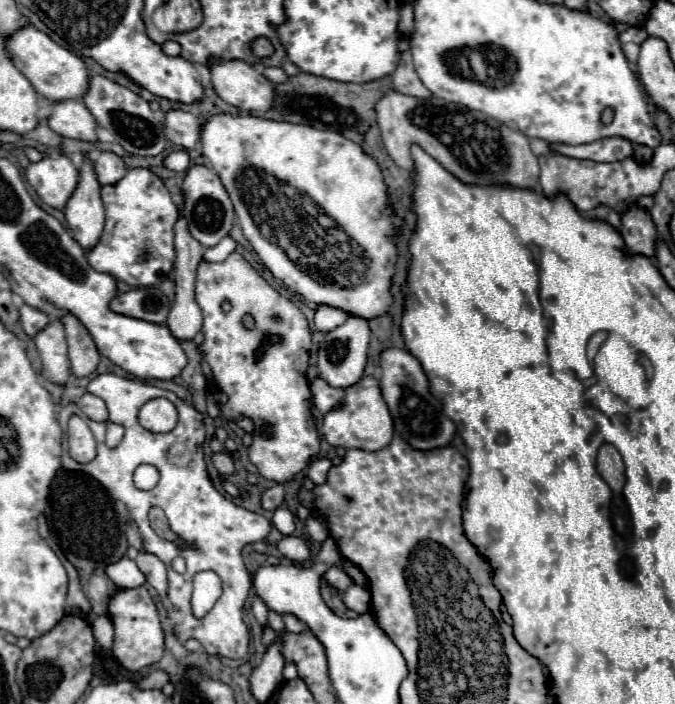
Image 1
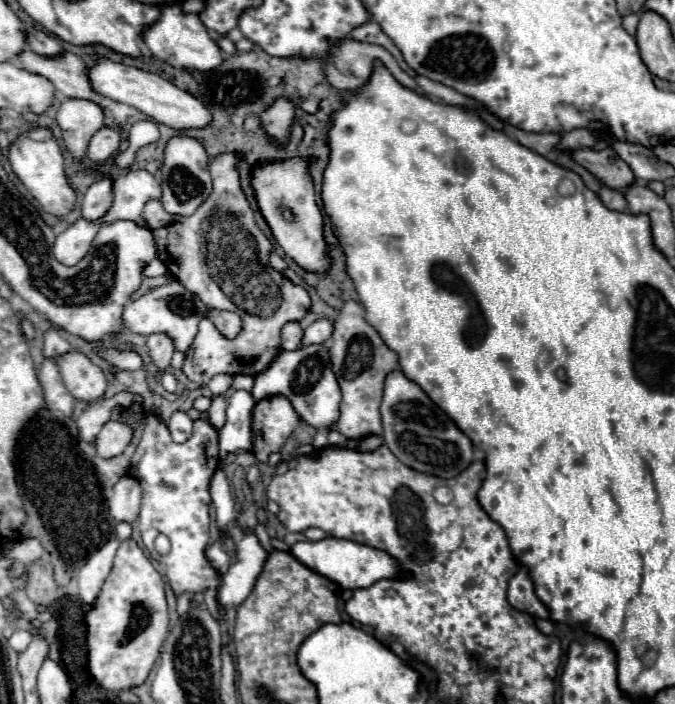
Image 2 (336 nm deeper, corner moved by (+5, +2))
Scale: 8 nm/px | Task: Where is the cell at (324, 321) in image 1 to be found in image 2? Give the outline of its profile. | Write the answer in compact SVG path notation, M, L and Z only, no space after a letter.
M326 318L322 320L316 320L312 326L308 326L304 330L304 338L302 338L302 344L324 344L326 340L330 340L334 332L334 324Z

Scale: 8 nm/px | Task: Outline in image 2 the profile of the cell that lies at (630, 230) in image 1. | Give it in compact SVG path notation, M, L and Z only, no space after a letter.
M584 148L572 152L572 158L584 166L602 186L612 190L624 190L636 182L630 166L612 148L604 148L600 152Z

